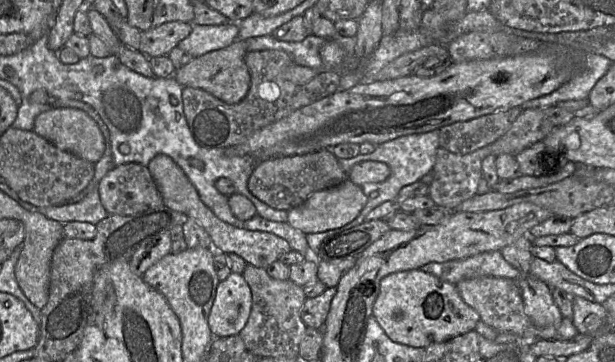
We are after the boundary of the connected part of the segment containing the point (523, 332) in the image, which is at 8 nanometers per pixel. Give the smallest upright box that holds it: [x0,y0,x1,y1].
[455,276,579,339]

